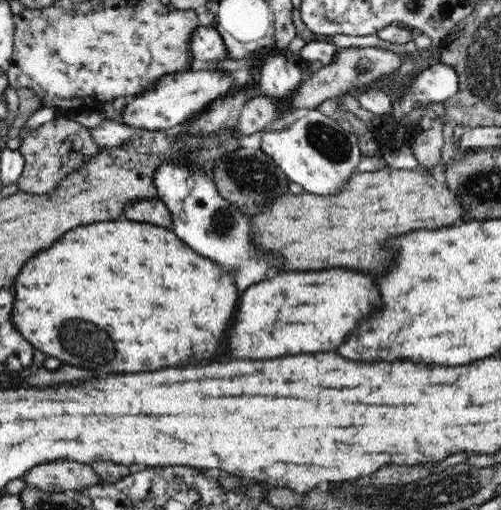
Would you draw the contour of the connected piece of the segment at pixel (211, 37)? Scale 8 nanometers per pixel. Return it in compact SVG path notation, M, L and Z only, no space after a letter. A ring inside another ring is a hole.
M198 26L188 41L188 50L193 59L214 62L225 57L226 48L222 36L214 27Z

